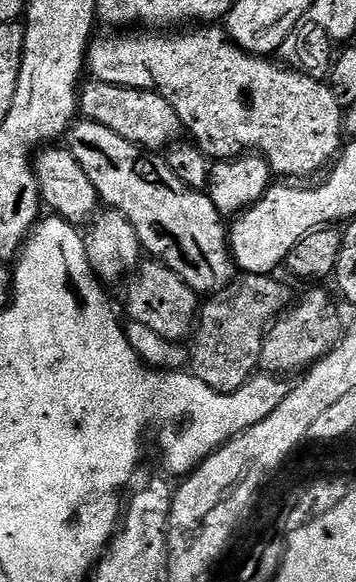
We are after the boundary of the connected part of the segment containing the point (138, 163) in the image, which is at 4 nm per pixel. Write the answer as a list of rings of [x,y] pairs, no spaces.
[[[83,118],[68,129],[66,147],[78,158],[78,166],[86,170],[90,182],[94,182],[101,201],[122,213],[134,226],[140,247],[149,257],[174,270],[198,294],[219,294],[233,283],[230,232],[219,210],[210,202],[207,191],[186,186],[170,170],[163,155],[132,144],[114,134],[114,130]]]

